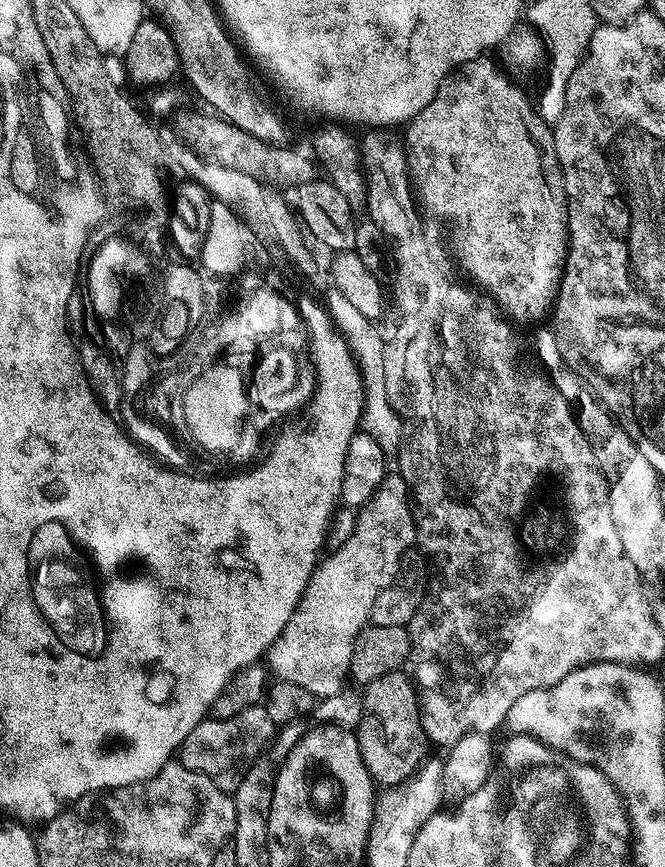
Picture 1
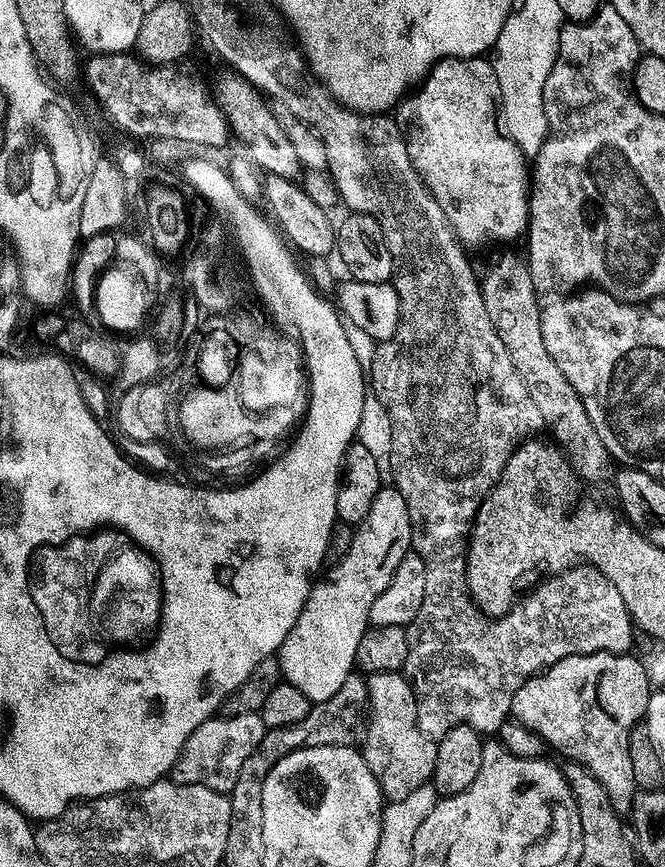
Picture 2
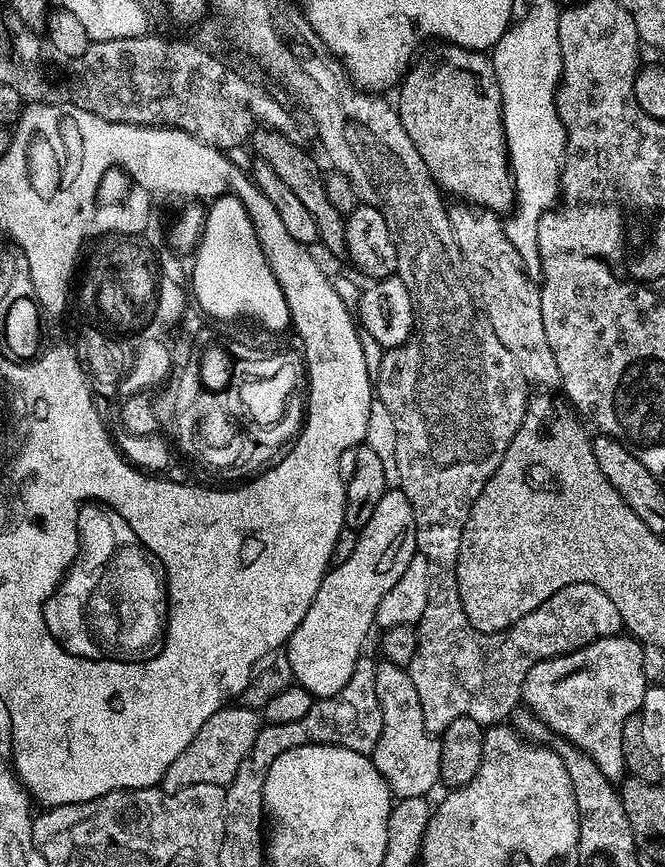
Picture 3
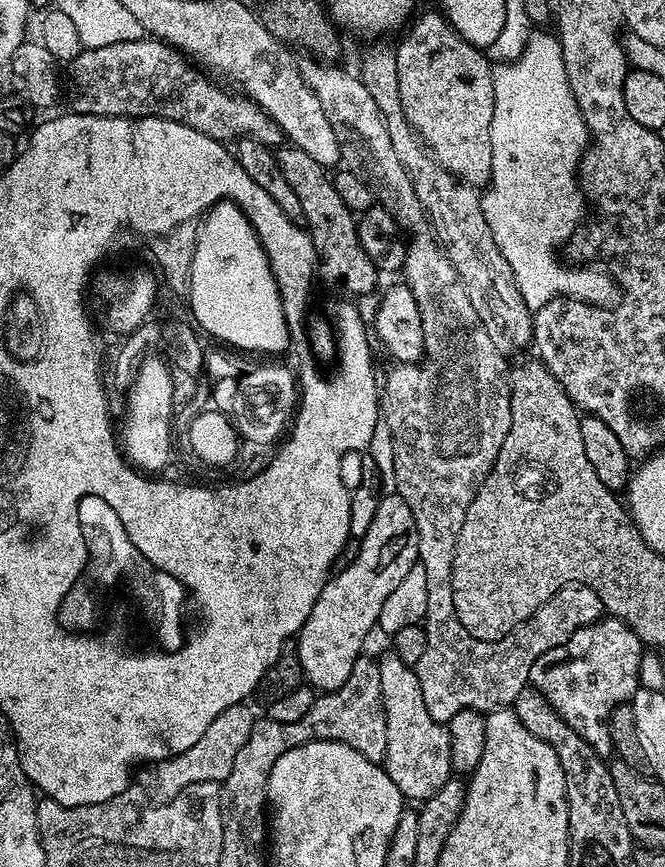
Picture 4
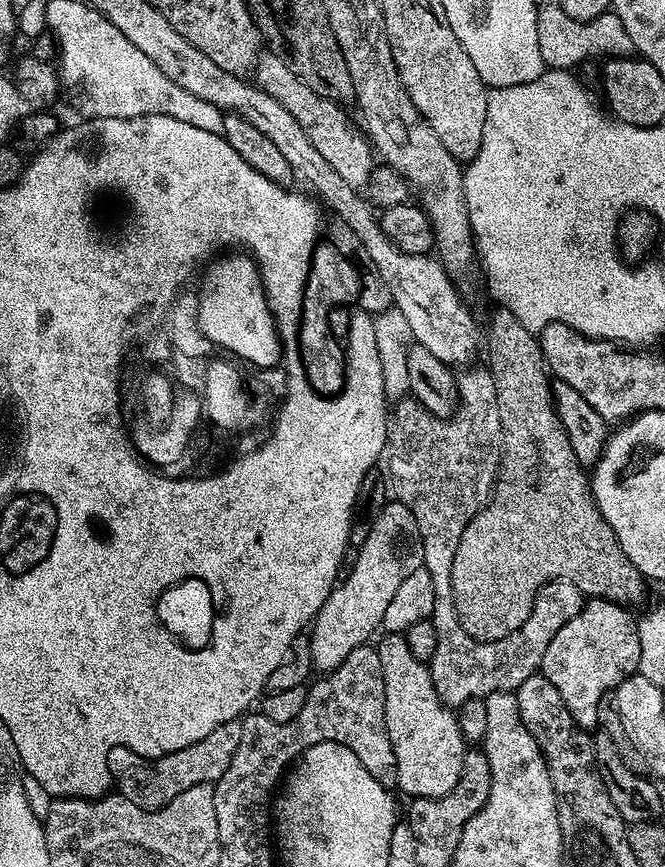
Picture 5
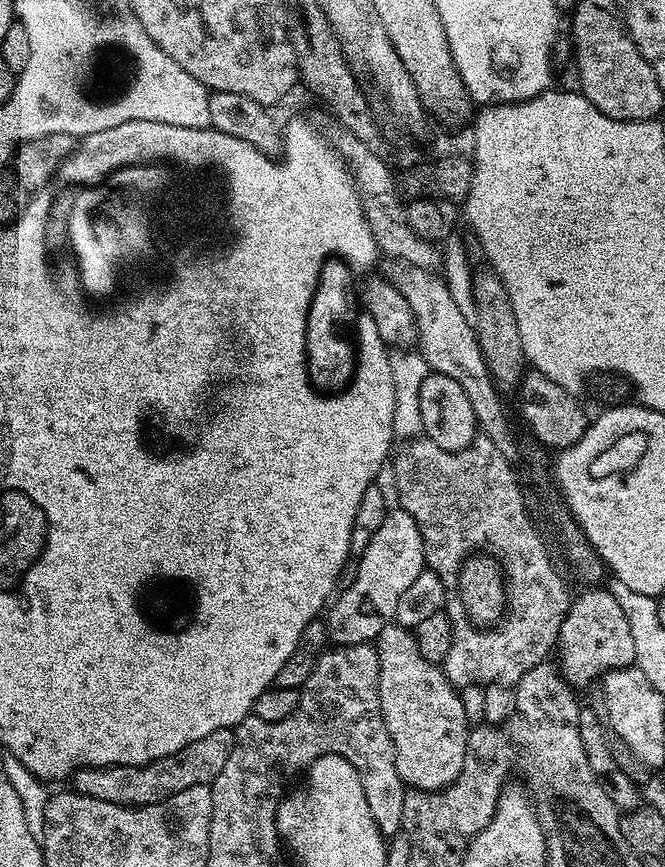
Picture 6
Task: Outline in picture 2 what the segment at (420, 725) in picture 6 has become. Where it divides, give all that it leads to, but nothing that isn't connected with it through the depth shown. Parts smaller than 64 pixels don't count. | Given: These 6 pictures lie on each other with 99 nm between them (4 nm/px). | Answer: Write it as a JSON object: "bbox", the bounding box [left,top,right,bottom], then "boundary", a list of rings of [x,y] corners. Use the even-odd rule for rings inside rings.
{"bbox":[362,672,436,790],"boundary":[[[373,672],[368,681],[368,732],[362,751],[364,764],[382,787],[408,790],[432,779],[436,744],[422,734],[416,722],[416,695],[400,672]]]}

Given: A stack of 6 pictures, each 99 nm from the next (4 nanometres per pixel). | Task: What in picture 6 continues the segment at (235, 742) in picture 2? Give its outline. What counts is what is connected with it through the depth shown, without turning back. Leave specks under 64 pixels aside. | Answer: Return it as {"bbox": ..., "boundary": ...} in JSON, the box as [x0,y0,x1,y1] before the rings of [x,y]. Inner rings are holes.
{"bbox":[70,728,234,806],"boundary":[[[219,728],[198,742],[190,742],[182,750],[170,754],[161,760],[151,760],[149,764],[118,764],[106,768],[78,768],[70,777],[70,784],[75,791],[90,798],[102,798],[115,804],[143,806],[161,804],[182,790],[199,784],[211,785],[222,766],[230,759],[230,750],[234,746],[234,732],[231,728]]]}

